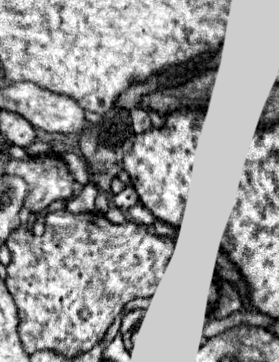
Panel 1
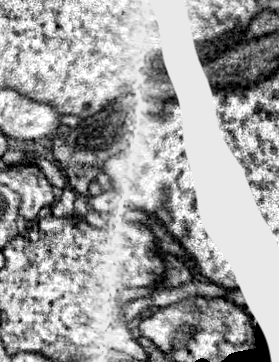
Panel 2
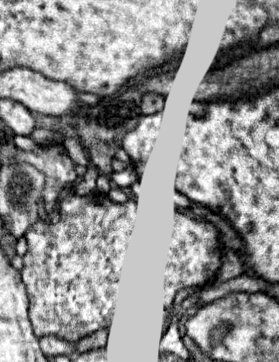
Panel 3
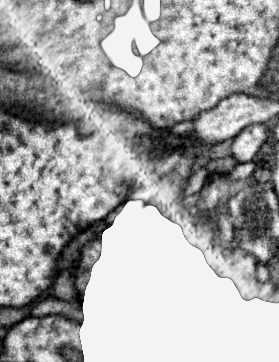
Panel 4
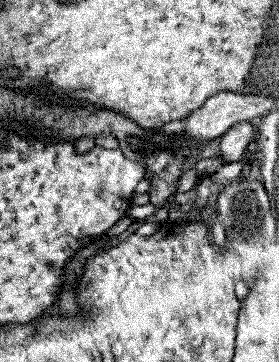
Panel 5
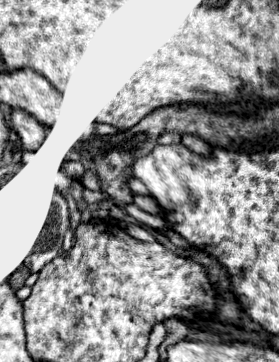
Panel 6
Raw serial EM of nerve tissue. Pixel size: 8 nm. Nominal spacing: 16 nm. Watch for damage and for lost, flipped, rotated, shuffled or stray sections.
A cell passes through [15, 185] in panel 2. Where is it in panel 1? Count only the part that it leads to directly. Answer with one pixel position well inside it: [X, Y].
[46, 174]

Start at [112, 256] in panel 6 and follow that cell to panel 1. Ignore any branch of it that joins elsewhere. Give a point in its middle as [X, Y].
[72, 291]

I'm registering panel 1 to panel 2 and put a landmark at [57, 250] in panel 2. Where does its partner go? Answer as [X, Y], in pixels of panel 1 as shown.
[66, 245]

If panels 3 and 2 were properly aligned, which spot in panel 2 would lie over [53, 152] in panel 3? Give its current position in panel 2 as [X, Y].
[27, 174]

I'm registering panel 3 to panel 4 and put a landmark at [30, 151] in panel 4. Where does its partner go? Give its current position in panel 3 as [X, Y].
[255, 128]

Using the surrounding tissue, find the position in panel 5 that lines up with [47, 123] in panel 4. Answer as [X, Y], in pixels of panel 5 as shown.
[46, 138]

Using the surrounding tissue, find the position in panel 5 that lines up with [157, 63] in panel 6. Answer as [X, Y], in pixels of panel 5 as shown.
[128, 57]

